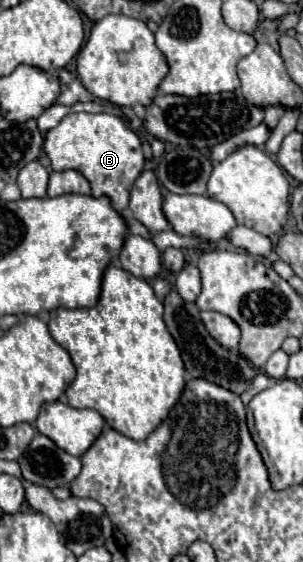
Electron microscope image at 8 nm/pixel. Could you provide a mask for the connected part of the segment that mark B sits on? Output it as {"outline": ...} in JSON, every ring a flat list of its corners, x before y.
{"outline":[[70,113,54,129,46,133,44,151,50,157,54,171,76,169,80,171,90,187,92,197,108,195,116,211,128,207,128,195,134,179,140,175,144,155,138,135,116,115,110,113]]}

